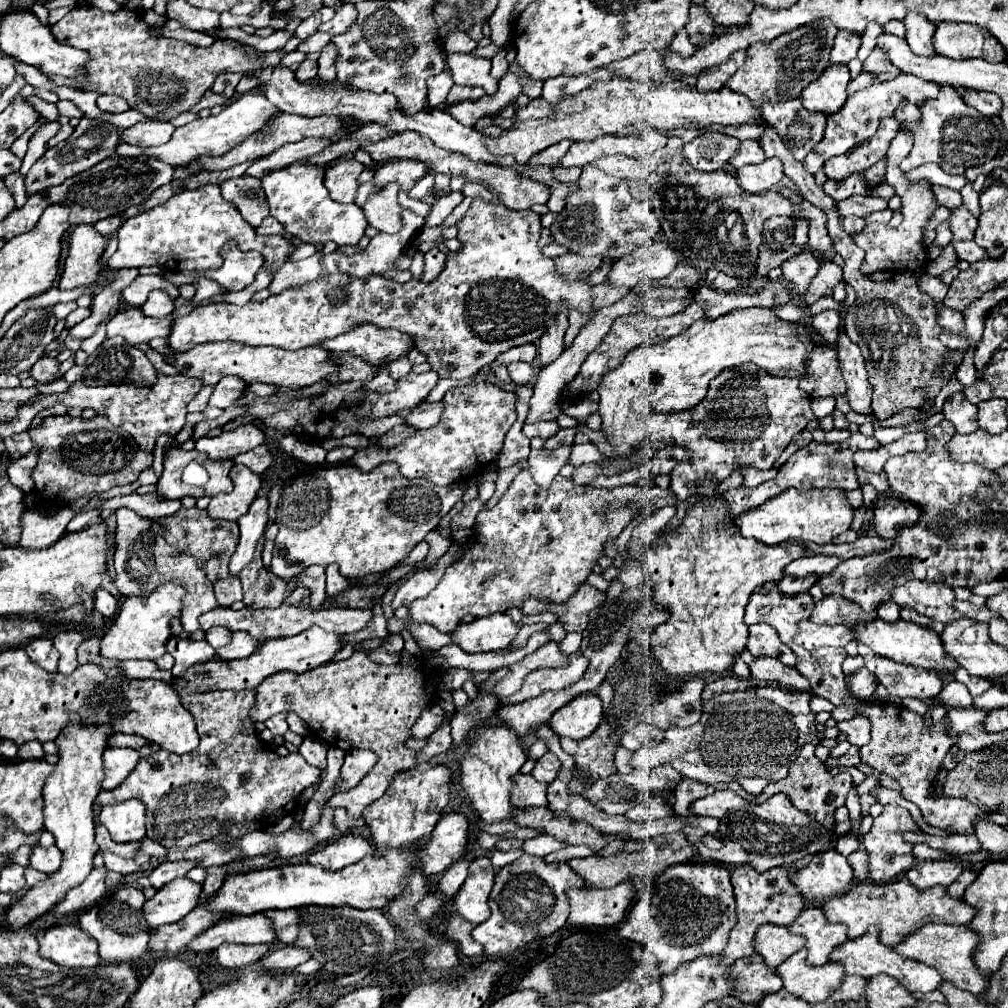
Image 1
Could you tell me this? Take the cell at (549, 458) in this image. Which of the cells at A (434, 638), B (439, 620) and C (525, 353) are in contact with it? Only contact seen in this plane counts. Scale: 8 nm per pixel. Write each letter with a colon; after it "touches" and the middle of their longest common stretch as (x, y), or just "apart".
A: apart
B: touches (537, 483)
C: apart

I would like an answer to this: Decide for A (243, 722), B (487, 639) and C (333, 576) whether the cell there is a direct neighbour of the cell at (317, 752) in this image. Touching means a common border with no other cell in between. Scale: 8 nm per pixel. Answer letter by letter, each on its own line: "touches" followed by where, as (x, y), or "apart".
A: touches (309, 763)
B: apart
C: apart

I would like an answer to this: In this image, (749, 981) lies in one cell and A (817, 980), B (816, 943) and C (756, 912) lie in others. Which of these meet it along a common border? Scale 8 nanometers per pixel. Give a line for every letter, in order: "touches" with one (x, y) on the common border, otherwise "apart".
A: touches (780, 977)
B: apart
C: touches (741, 957)

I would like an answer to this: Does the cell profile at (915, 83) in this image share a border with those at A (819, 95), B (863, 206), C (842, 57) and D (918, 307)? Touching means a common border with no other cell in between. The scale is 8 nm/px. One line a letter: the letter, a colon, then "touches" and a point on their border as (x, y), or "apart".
A: touches (840, 108)
B: apart
C: apart
D: touches (806, 169)

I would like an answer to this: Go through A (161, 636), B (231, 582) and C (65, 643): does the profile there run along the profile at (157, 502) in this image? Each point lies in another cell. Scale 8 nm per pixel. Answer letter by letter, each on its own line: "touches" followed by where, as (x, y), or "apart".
A: apart
B: touches (170, 515)
C: apart

